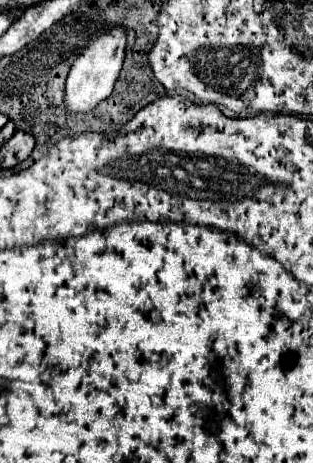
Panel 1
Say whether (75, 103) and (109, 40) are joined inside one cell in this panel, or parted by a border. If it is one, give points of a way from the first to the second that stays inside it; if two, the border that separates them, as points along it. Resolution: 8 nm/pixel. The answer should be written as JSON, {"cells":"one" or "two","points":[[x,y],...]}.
{"cells":"one","points":[[93,72]]}

